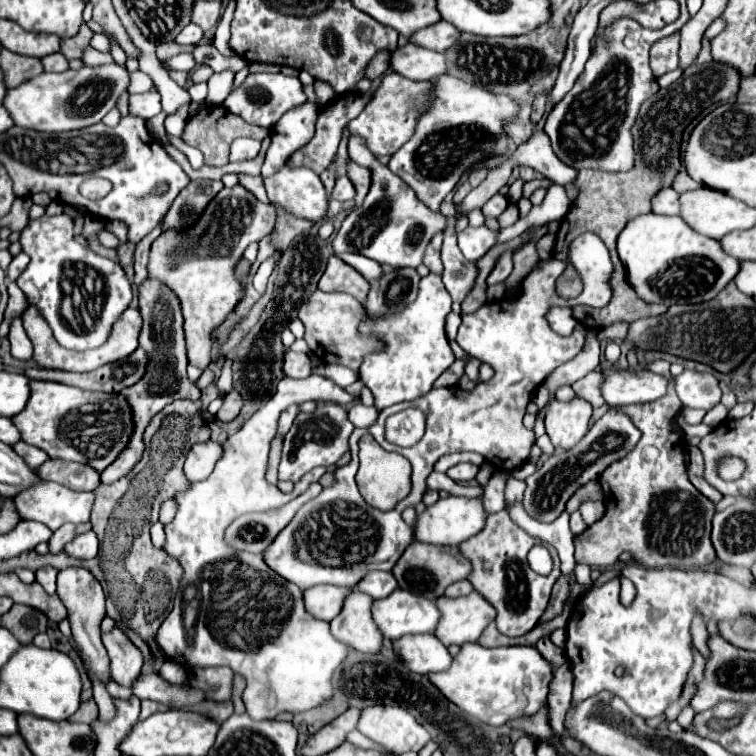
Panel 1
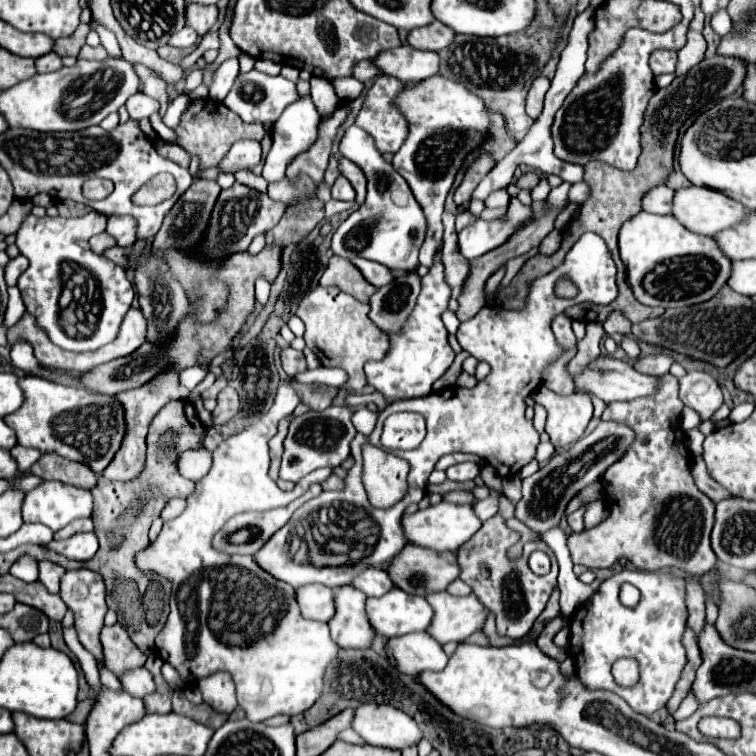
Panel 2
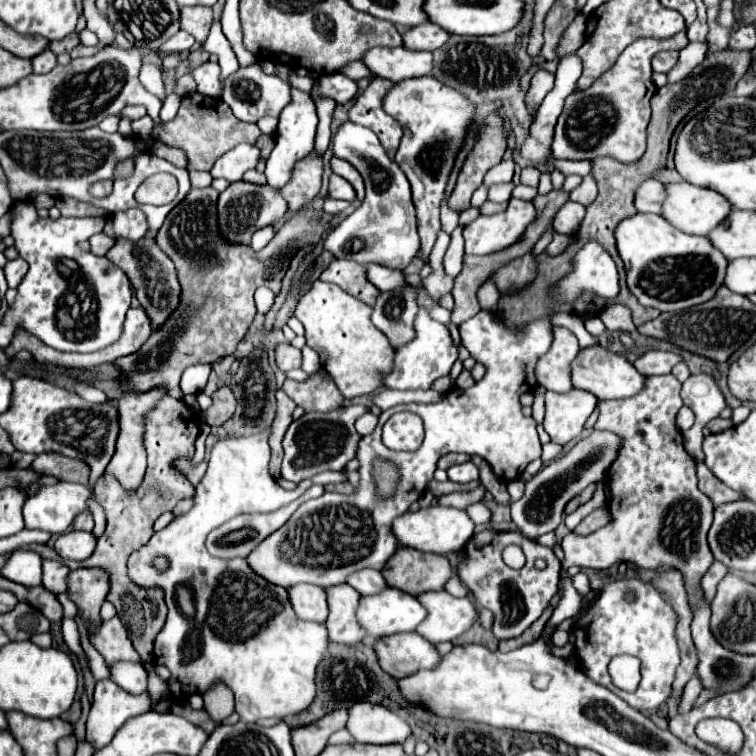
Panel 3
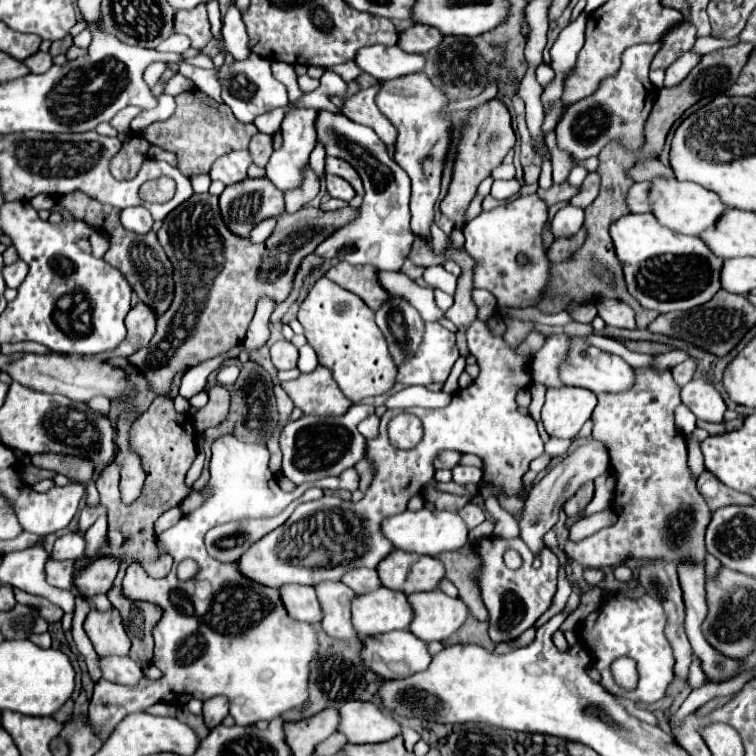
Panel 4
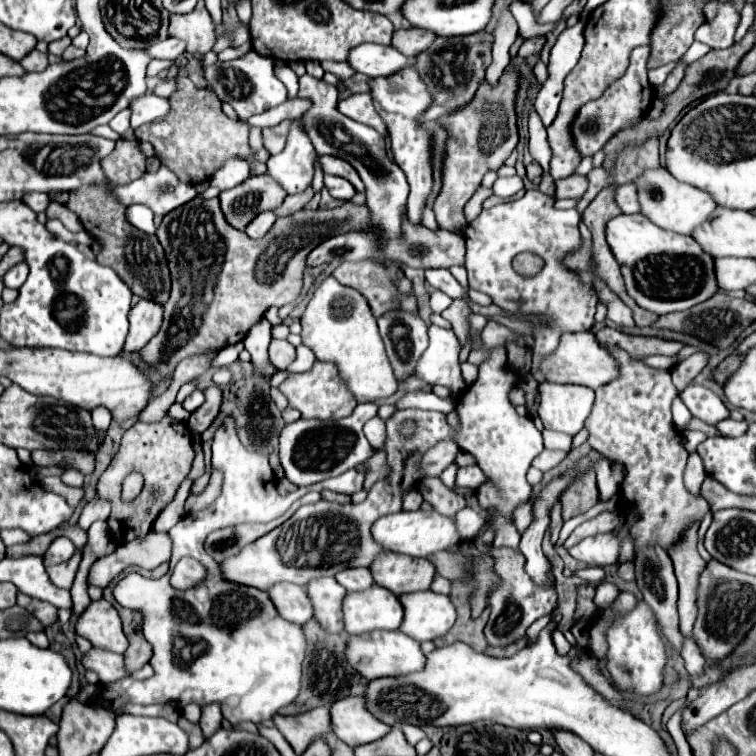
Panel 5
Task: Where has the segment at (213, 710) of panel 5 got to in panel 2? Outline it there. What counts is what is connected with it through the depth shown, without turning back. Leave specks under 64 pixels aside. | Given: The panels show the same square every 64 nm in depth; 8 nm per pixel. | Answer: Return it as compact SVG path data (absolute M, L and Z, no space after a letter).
M218 672L212 674L210 678L202 678L202 682L198 682L196 688L202 692L204 702L220 714L230 714L238 706L234 694L234 682L226 672Z

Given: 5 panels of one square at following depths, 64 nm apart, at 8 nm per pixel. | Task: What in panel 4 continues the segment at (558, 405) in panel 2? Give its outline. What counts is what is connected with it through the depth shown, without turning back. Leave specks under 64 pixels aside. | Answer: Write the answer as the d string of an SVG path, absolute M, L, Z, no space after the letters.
M546 388L542 424L550 436L576 438L582 424L592 416L596 394L586 388Z

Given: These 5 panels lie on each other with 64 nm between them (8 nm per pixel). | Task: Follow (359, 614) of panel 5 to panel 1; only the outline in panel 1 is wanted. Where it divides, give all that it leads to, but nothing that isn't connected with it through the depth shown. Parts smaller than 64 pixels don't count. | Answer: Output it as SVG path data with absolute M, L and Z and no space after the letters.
M396 588L390 596L372 602L372 618L386 638L398 640L406 634L432 632L440 614L434 600Z

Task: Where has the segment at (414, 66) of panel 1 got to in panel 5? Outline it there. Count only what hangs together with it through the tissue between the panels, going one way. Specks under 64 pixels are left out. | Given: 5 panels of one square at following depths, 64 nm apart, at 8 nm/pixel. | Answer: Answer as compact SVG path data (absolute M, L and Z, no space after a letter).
M374 44L354 46L346 62L354 68L354 72L362 72L368 78L390 76L402 66L414 66L414 58L400 54L392 46L374 46Z

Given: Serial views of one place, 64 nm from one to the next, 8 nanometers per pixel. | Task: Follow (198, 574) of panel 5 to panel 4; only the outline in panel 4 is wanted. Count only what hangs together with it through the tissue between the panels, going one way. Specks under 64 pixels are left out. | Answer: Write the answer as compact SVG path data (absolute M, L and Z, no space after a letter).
M182 560L182 562L178 564L176 578L178 578L180 582L186 582L186 580L194 578L196 574L198 574L198 564L196 564L194 560Z

